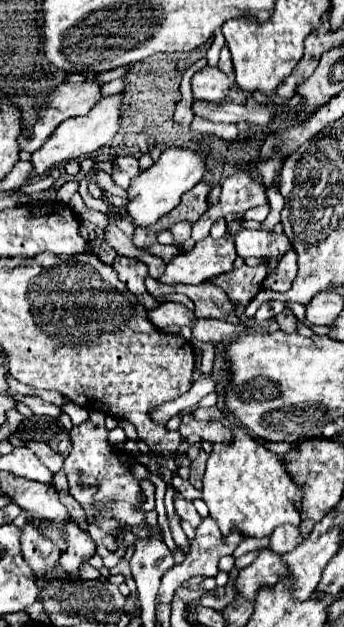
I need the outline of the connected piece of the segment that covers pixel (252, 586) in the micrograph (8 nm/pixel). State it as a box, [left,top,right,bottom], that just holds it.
[235,548,287,602]

